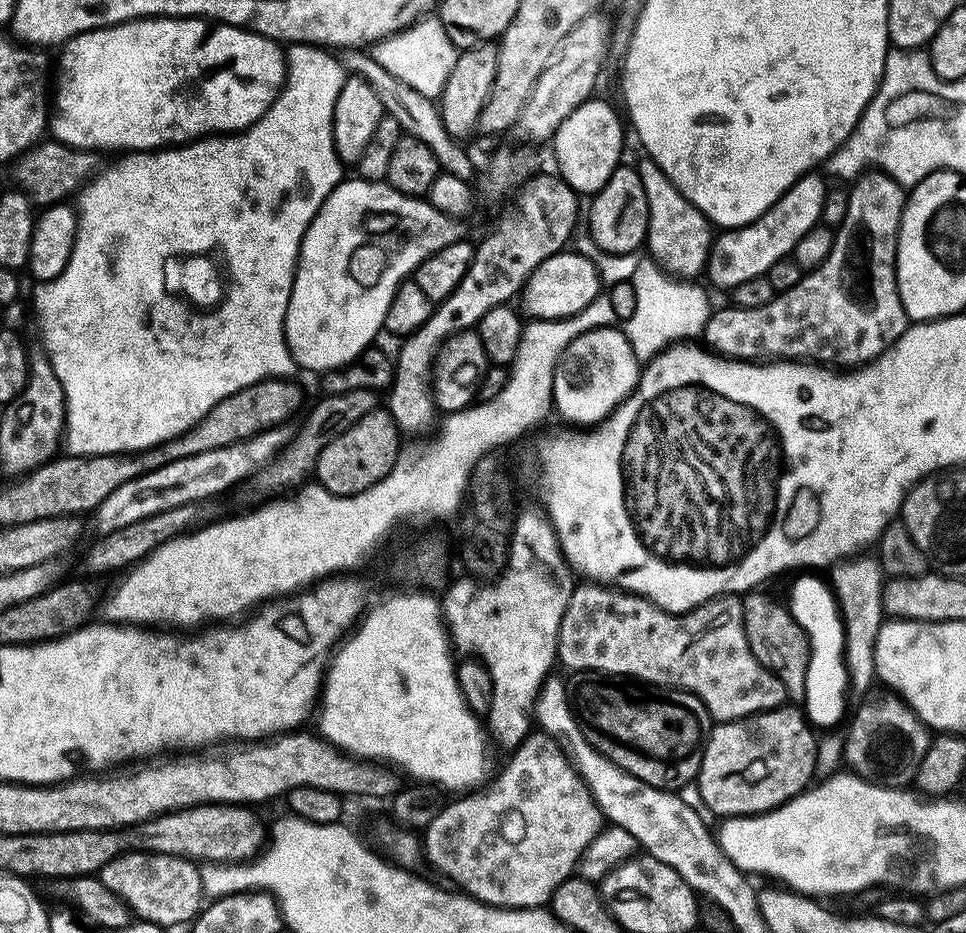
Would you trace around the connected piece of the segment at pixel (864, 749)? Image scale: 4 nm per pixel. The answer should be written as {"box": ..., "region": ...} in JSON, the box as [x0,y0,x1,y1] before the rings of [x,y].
{"box":[842,691,930,788],"region":[[[869,691],[861,699],[865,700],[857,706],[852,716],[852,725],[844,736],[842,760],[855,775],[871,784],[902,788],[915,781],[916,771],[930,743],[930,729],[895,692],[876,691]]]}

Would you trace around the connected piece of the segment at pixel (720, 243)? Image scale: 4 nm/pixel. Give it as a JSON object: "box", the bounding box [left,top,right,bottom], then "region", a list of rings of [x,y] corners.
{"box":[706,170,830,290],"region":[[[813,170],[802,178],[798,178],[798,182],[794,182],[794,186],[790,186],[790,190],[782,193],[761,216],[754,218],[754,222],[750,222],[741,228],[730,228],[721,231],[713,239],[712,249],[708,255],[706,277],[708,276],[709,282],[714,287],[733,290],[740,283],[746,282],[747,279],[754,279],[759,276],[767,277],[770,266],[774,266],[774,262],[778,262],[784,256],[790,256],[795,253],[798,242],[802,239],[802,234],[806,234],[806,230],[810,230],[820,224],[822,202],[826,202],[826,194],[830,184],[823,175],[820,177],[818,173],[819,171]]]}

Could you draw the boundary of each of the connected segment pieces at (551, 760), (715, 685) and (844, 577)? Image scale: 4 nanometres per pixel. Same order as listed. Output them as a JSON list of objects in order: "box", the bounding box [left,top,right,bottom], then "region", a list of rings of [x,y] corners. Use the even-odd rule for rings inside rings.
[{"box":[423,731,606,908],"region":[[[533,731],[521,740],[511,755],[496,781],[494,778],[483,790],[457,795],[441,807],[438,815],[423,829],[423,859],[427,867],[441,872],[456,883],[453,885],[457,889],[484,904],[492,904],[495,908],[542,908],[551,901],[554,890],[577,871],[580,855],[590,842],[594,842],[606,821],[584,779],[576,773],[568,753],[554,737]]]},{"box":[556,582,786,721],"region":[[[580,582],[575,585],[570,594],[570,602],[566,606],[566,614],[562,614],[562,626],[558,634],[558,646],[556,654],[561,665],[565,664],[572,672],[609,672],[615,676],[626,676],[645,684],[662,688],[683,688],[686,692],[692,692],[706,706],[709,716],[713,721],[742,720],[746,716],[754,716],[757,712],[768,712],[771,708],[779,708],[785,703],[786,693],[782,682],[776,677],[776,673],[770,671],[750,650],[750,642],[746,638],[744,629],[744,605],[741,597],[736,594],[717,596],[714,600],[708,600],[704,604],[692,608],[683,614],[668,612],[651,604],[644,596],[635,596],[633,592],[623,591],[615,586],[609,586],[599,582]]]},{"box":[830,554,886,694],"region":[[[857,554],[831,565],[830,587],[839,604],[840,617],[844,623],[844,661],[848,668],[848,683],[853,693],[864,694],[876,680],[874,666],[874,642],[878,630],[886,619],[882,594],[886,583],[885,573],[875,555]]]}]

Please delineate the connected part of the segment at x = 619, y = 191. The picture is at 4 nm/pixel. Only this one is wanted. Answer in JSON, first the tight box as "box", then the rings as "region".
{"box":[586,166,648,256],"region":[[[621,166],[610,174],[606,186],[591,197],[592,205],[587,205],[586,220],[592,231],[592,240],[604,252],[624,256],[635,248],[643,249],[648,238],[648,207],[646,190],[642,190],[642,178],[635,167]]]}

